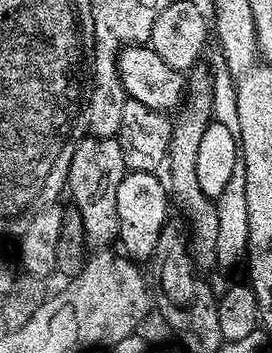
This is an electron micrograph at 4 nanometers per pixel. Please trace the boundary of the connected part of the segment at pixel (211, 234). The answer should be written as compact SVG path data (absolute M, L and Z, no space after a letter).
M197 65L192 68L190 78L186 83L186 108L188 112L172 128L172 146L170 148L170 160L172 159L172 183L170 179L170 191L176 199L185 207L184 215L188 218L187 230L190 232L190 254L197 268L217 266L216 250L218 249L218 213L213 200L209 199L208 194L200 188L198 183L198 173L196 172L196 162L198 161L198 145L202 141L202 133L208 128L212 115L212 83L208 80L208 71L204 65Z

